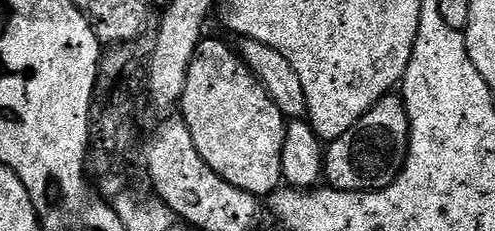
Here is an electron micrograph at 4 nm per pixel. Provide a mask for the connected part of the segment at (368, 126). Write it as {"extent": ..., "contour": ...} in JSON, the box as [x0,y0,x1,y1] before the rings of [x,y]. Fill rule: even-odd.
{"extent":[325,95,410,193],"contour":[[[387,95],[372,106],[340,139],[325,150],[325,180],[329,188],[349,193],[369,193],[388,187],[402,172],[410,149],[410,120],[406,102],[398,95]]]}

